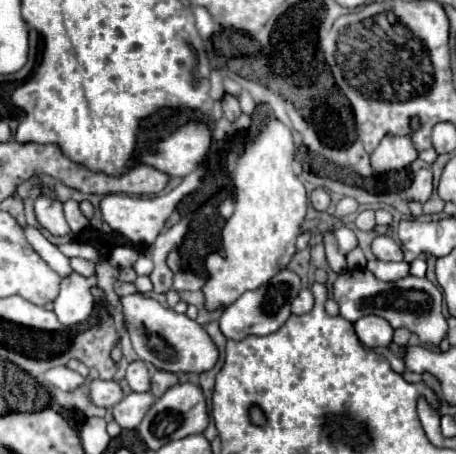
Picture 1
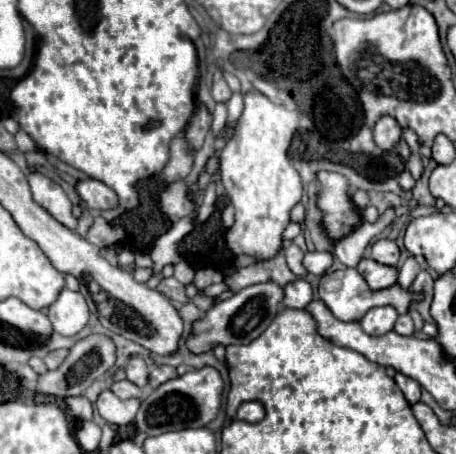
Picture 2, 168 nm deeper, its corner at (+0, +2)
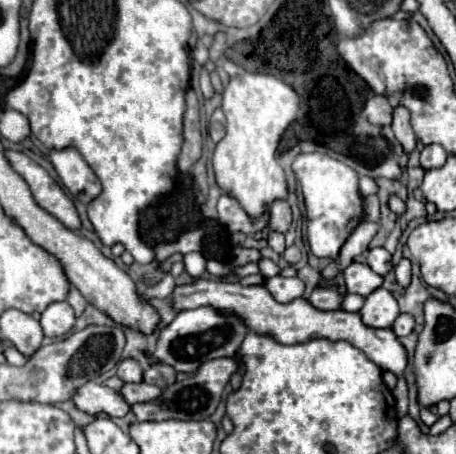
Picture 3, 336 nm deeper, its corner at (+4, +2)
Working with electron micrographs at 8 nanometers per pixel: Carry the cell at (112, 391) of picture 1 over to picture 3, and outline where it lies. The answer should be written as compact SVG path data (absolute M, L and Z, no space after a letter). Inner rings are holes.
M124 383L120 389L120 395L130 403L144 403L144 401L152 401L160 395L160 387L156 385L148 385L148 383Z

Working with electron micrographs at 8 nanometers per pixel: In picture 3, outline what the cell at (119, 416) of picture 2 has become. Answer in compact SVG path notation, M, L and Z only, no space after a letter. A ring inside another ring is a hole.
M88 381L84 387L80 387L72 397L72 401L84 413L90 413L90 415L104 413L112 419L124 417L130 411L130 405L124 401L124 397L120 397L118 391L106 385L100 385L96 381Z

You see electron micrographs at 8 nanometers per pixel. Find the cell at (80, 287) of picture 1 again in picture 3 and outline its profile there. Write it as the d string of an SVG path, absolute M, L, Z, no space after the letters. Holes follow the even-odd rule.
M66 301L50 303L48 309L40 317L40 325L44 329L44 335L52 337L52 339L70 333L74 323L76 323L76 315L72 313L72 307Z

